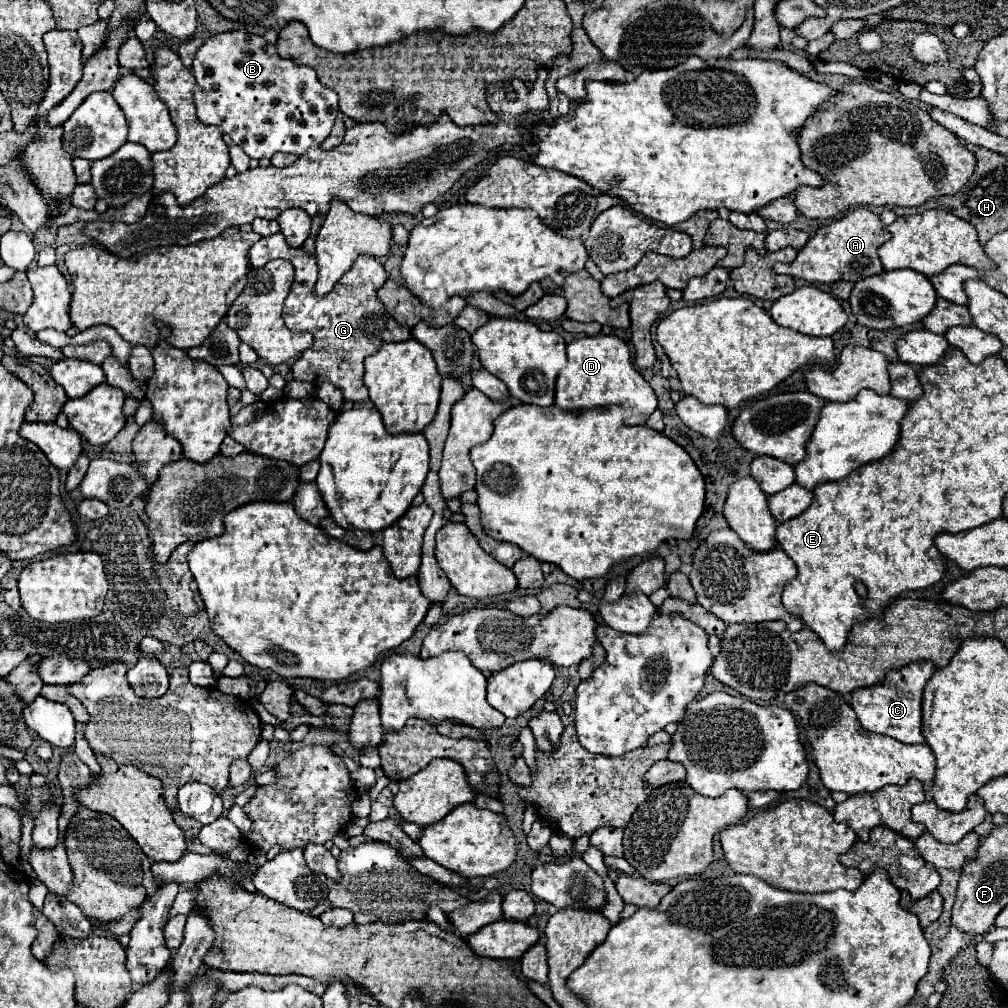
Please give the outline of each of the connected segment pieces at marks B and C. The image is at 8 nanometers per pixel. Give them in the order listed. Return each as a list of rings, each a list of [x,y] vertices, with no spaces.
[[[228,31],[210,37],[200,51],[196,51],[192,75],[196,77],[194,101],[200,121],[206,125],[216,125],[222,133],[228,133],[252,159],[270,159],[278,151],[300,157],[310,147],[320,147],[330,135],[338,115],[336,91],[324,87],[312,67],[298,65],[292,59],[282,59],[272,43],[246,31]]]
[[[916,661],[916,663],[906,665],[900,671],[888,671],[888,675],[886,675],[886,679],[890,679],[888,683],[880,683],[880,685],[874,685],[874,687],[854,691],[850,705],[856,711],[856,717],[858,717],[860,725],[868,731],[894,737],[894,739],[898,739],[902,743],[908,743],[908,745],[924,743],[922,691],[924,691],[924,687],[926,687],[926,683],[928,683],[928,679],[934,671],[936,671],[936,667],[930,661],[926,661],[926,663]]]

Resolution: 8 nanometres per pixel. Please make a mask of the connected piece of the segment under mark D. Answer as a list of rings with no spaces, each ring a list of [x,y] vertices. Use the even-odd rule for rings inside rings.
[[[599,334],[574,339],[566,347],[568,365],[558,373],[554,405],[564,411],[592,409],[606,405],[620,405],[632,411],[626,425],[646,423],[652,411],[658,407],[656,395],[650,383],[632,367],[628,345],[615,335]]]

